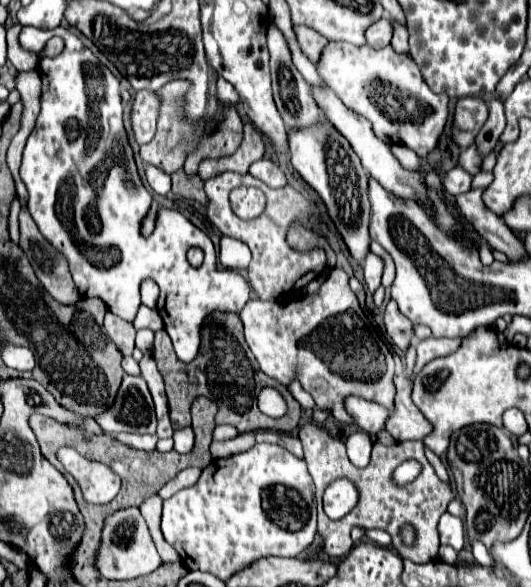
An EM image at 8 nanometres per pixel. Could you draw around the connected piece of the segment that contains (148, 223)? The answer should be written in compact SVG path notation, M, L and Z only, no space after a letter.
M153 203L153 205L149 207L149 211L147 211L147 215L143 217L143 221L141 221L141 235L143 235L143 237L147 237L147 235L153 233L155 217L157 217L157 209L159 209L159 203Z

